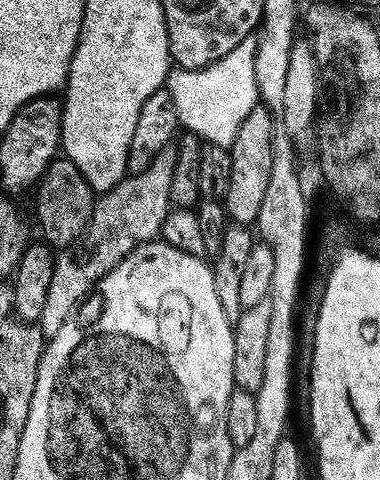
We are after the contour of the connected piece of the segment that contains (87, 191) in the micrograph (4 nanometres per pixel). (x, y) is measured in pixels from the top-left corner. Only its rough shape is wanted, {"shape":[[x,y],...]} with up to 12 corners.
{"shape":[[58,158],[36,189],[44,243],[74,247],[89,230],[95,193]]}

